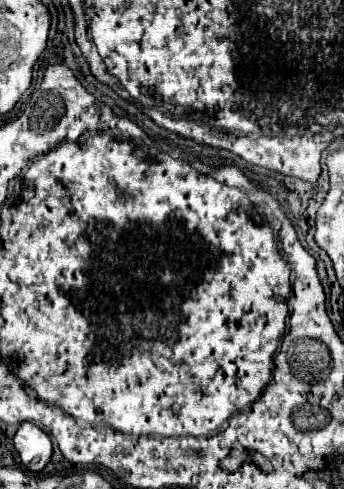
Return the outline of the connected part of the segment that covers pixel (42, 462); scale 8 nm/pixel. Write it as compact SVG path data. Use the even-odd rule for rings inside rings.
M29 422L19 426L13 444L21 456L21 462L33 472L41 472L53 456L51 438L39 426Z

